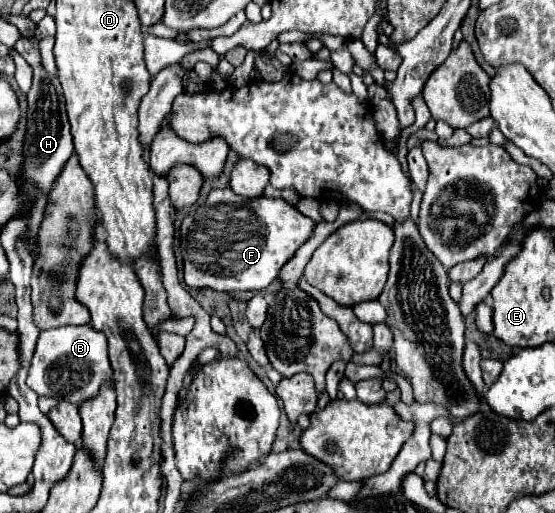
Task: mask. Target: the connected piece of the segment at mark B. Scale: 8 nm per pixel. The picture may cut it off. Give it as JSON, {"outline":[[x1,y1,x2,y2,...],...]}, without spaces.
{"outline":[[91,324,63,326,55,330,43,330,37,340,37,348,29,366,27,386,39,396,51,396,81,406,85,400,95,398,105,384,113,382,113,370,109,362,109,346,103,332]]}

